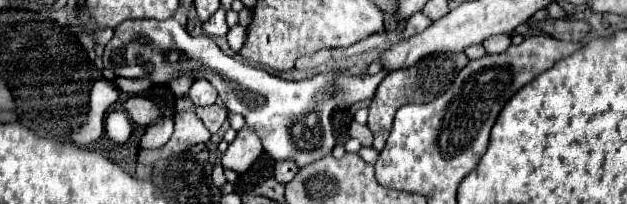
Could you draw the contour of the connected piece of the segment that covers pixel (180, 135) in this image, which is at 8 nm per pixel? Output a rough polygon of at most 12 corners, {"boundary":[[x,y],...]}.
{"boundary":[[194,112],[174,116],[174,134],[156,150],[140,150],[138,162],[152,164],[210,140]]}

